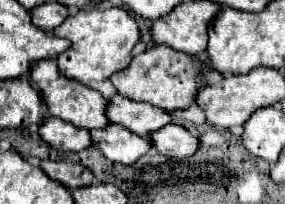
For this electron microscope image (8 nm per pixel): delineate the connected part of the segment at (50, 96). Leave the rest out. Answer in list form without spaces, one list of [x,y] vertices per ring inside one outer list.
[[[54,59],[34,63],[30,67],[30,83],[40,91],[42,101],[46,103],[48,113],[52,117],[64,119],[64,121],[68,121],[68,123],[72,123],[76,127],[82,127],[82,129],[100,129],[100,127],[108,125],[108,119],[104,115],[106,99],[98,91],[92,91],[92,89],[84,87],[82,83],[66,79],[64,75],[60,75]]]

